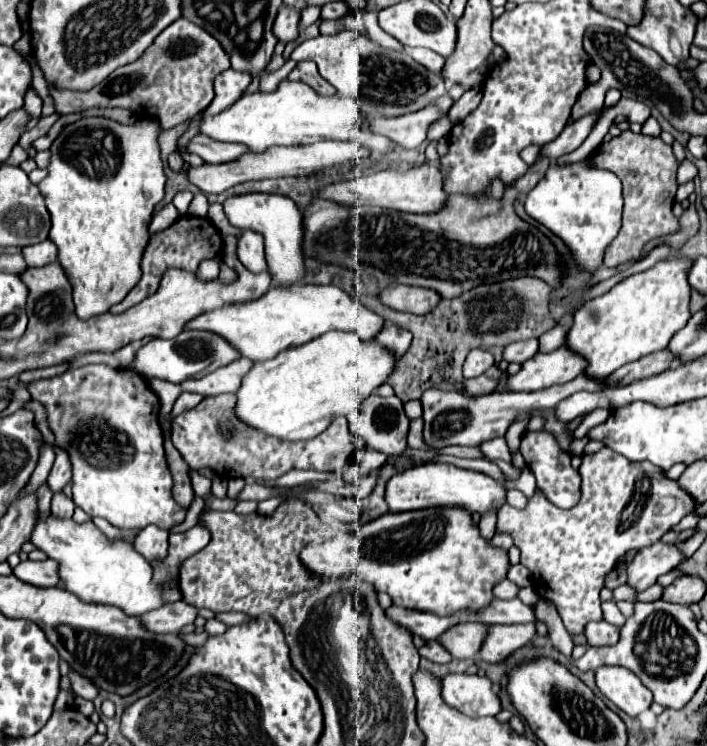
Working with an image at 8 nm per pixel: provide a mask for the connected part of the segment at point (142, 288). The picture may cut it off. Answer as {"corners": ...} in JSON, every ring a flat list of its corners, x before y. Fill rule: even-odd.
{"corners":[[181,217,179,223,175,223,173,227,151,235,151,241,149,241,145,255,143,255,143,277,141,277,141,281,129,291,129,295,119,305,115,305,111,309,111,313,123,313,129,307,141,303,151,293,155,293,159,289,159,281,167,269,177,267,177,269,185,269,185,271,193,273,193,271,197,271,197,267,203,259,213,259,213,257,221,255,221,251,223,251,223,239,207,217]]}

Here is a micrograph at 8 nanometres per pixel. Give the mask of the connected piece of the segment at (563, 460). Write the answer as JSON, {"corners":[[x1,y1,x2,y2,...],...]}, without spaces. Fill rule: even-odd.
{"corners":[[545,429,525,431,519,451,521,451,527,467,533,471,539,491,543,491,545,497,551,499,551,503,559,505,561,509,571,509,573,505,577,505,581,496,581,476,577,470,571,467,571,455,559,447,553,433,545,431]]}

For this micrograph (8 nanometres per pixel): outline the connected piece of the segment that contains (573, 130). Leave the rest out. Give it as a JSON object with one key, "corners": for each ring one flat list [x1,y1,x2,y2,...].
{"corners":[[603,105,601,111,589,113,589,115,581,117,581,119,573,121,571,125,567,125,567,127,563,129,563,133,561,133,555,141,551,141,551,143,547,143,547,145,543,147,541,157,557,159,557,157,561,157,561,155,565,155,565,153,575,151,575,149,587,139,587,135,591,133,591,129,595,127,595,123,599,121,599,117,601,117,601,113,603,113,605,109,607,109,607,105]]}

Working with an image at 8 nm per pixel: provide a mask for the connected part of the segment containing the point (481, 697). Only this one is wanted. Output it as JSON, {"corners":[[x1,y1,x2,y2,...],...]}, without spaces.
{"corners":[[451,673,443,677,443,699,467,717,495,717,501,711,491,681,479,675]]}

